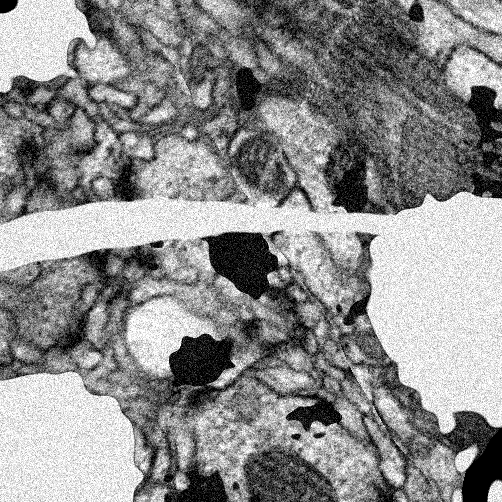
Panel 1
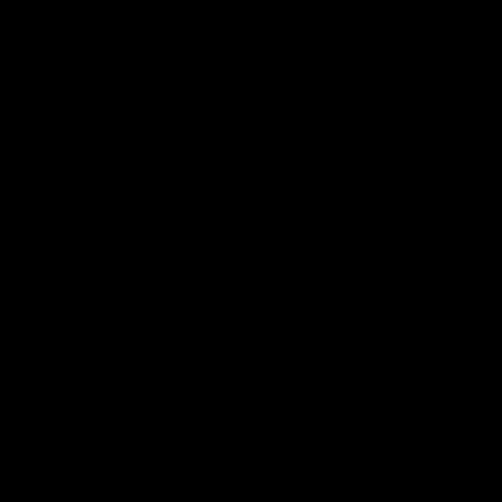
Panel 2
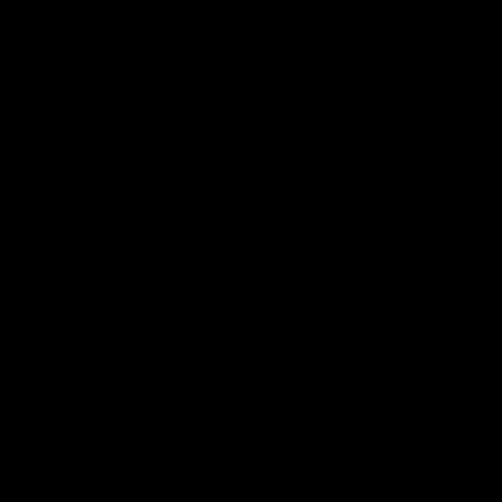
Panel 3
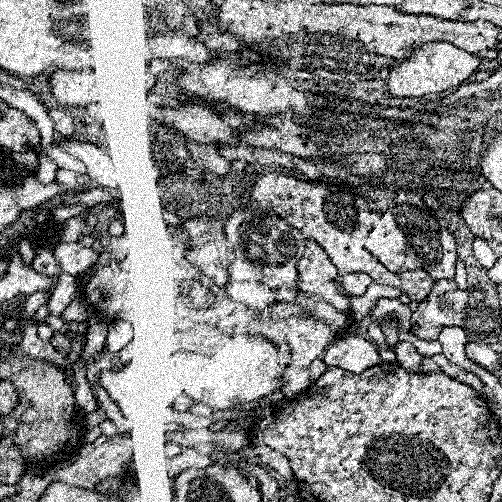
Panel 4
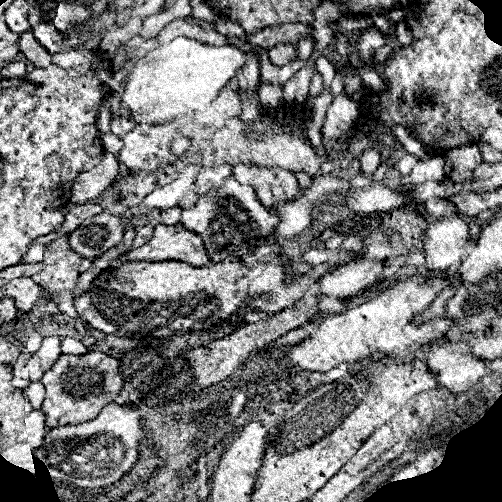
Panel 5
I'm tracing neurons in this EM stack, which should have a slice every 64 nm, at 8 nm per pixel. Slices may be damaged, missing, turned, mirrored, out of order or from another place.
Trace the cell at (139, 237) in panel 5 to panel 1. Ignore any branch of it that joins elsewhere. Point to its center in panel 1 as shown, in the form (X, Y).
(308, 315)

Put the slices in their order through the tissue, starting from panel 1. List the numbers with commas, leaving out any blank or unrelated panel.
1, 4, 5

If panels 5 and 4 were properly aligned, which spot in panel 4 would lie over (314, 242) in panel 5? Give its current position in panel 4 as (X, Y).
(215, 182)

